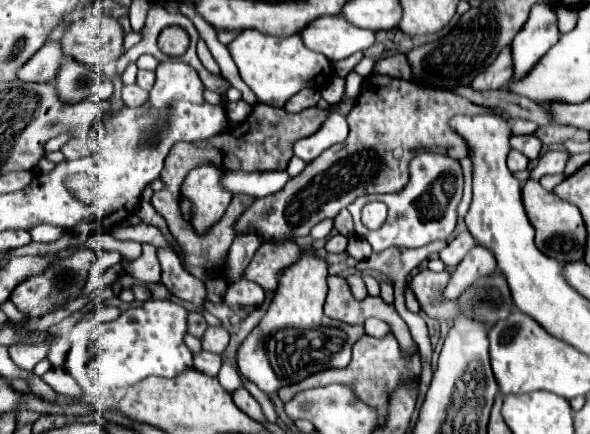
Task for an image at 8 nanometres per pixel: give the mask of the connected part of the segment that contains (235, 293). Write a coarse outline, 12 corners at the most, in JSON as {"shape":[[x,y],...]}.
{"shape":[[250,280],[227,288],[229,305],[260,306],[264,290]]}

